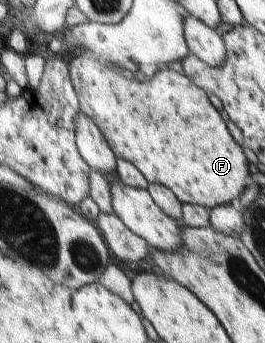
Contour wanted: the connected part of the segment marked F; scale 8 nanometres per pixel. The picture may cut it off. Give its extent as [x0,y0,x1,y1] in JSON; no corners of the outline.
[69,52,248,210]

